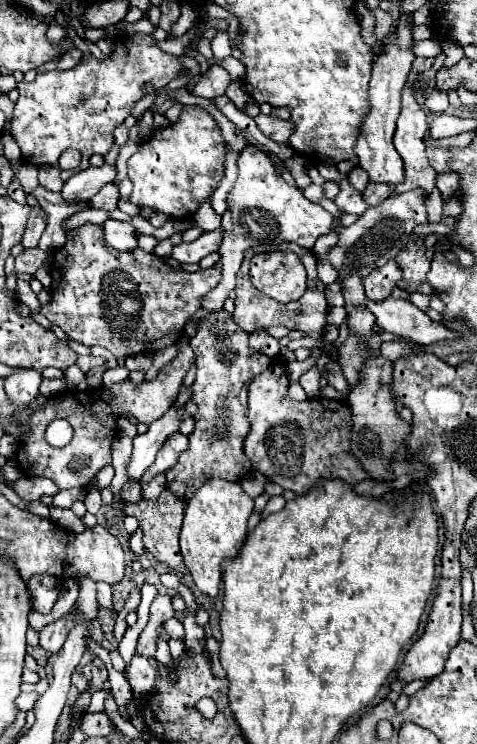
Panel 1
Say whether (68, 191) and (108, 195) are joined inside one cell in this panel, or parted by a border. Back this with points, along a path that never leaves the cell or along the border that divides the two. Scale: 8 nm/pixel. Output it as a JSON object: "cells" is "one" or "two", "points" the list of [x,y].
{"cells":"two","points":[[87,202],[95,194],[97,194],[97,192],[101,190],[103,186],[105,186],[105,184],[113,183]]}

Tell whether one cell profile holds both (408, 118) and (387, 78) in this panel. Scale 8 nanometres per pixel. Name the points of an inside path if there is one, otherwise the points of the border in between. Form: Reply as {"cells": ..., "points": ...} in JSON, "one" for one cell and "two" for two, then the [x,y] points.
{"cells":"two","points":[[394,189],[405,181],[403,159],[393,144],[393,138],[396,130],[396,121],[401,110],[401,92],[411,71],[413,60],[416,57]]}

